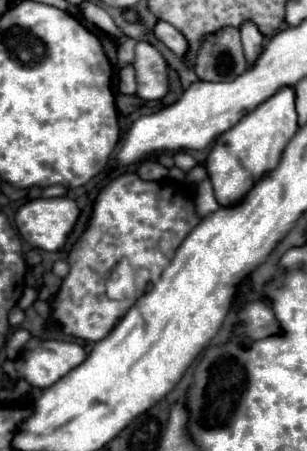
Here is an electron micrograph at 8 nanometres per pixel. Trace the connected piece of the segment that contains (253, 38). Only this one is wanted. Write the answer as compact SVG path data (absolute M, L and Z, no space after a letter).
M246 21L242 27L240 27L240 33L242 33L242 47L244 47L244 57L246 57L246 63L250 67L250 61L254 61L254 57L258 57L258 53L262 53L262 35L260 31L256 29L254 23Z

